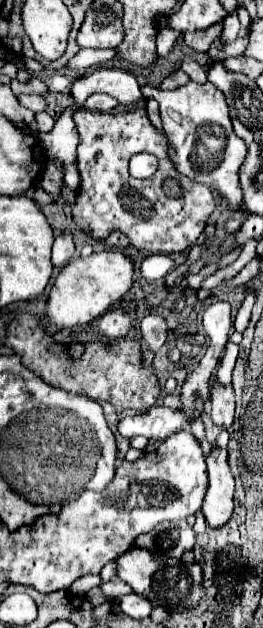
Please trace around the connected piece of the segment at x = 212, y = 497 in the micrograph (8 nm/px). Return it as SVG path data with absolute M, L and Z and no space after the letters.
M214 448L206 458L208 464L208 492L202 504L202 514L208 528L218 530L228 524L234 512L234 476L228 466L228 452Z

